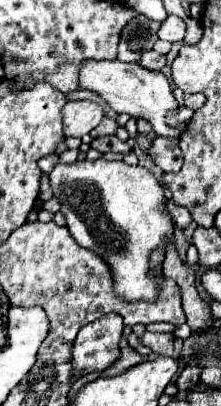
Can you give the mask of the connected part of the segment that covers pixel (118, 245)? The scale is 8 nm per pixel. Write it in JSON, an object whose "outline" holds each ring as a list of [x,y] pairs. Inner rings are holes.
{"outline":[[[99,158],[75,160],[71,164],[57,160],[49,180],[53,196],[61,202],[71,236],[111,266],[115,292],[129,302],[157,298],[159,280],[149,276],[149,254],[159,246],[167,248],[175,228],[163,210],[167,198],[157,178],[141,166]]]}

